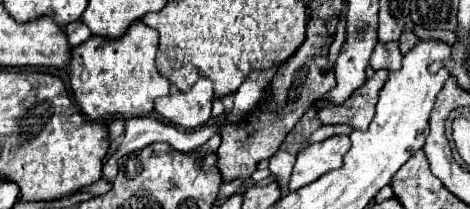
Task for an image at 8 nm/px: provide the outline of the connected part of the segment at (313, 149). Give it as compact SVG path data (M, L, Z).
M334 135L320 143L310 145L296 157L296 165L290 177L290 191L316 181L320 175L342 165L344 153L350 149L348 135Z

